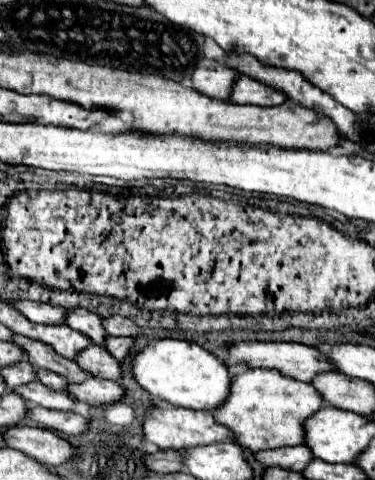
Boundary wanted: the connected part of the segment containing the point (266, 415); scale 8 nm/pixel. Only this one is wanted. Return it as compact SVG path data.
M254 368L234 376L232 394L220 408L214 410L214 418L218 424L230 428L236 434L238 444L258 452L304 444L304 420L314 416L316 410L324 406L324 398L320 398L320 392L316 392L310 382L280 376L280 372L270 368Z

